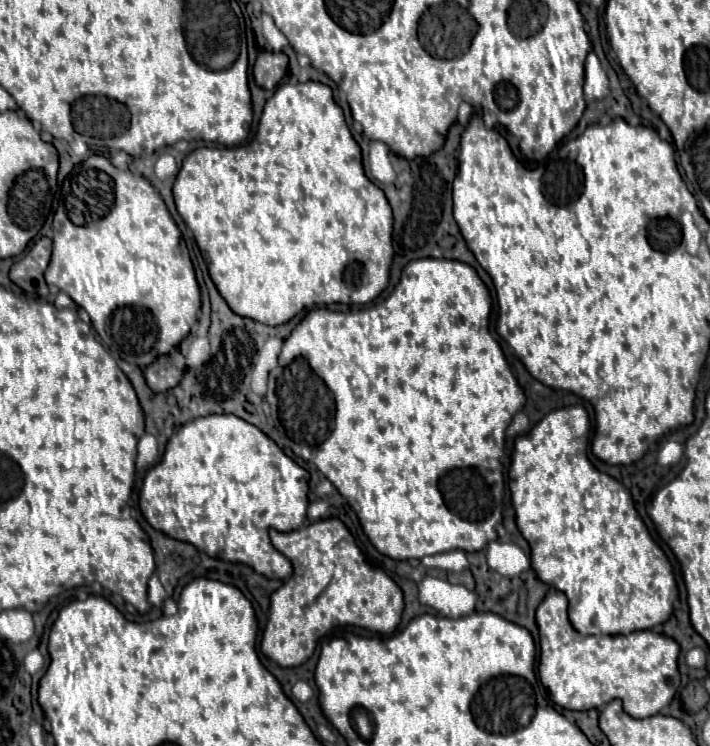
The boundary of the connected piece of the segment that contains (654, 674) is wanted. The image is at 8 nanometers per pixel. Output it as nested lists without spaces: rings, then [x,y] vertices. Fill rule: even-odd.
[[[550,592],[542,600],[536,626],[540,634],[538,678],[550,692],[552,704],[560,708],[592,710],[620,698],[626,714],[648,718],[668,706],[680,686],[680,646],[664,634],[642,630],[628,636],[580,636],[568,620],[568,600],[562,592]]]

